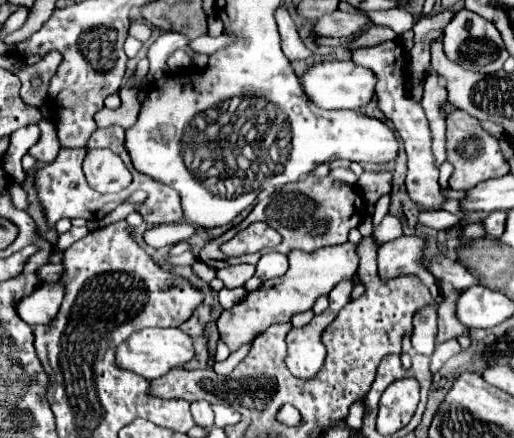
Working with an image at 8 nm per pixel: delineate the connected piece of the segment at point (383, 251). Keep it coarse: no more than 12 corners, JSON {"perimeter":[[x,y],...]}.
{"perimeter":[[401,236],[377,250],[381,280],[415,274],[441,302],[437,280],[421,266],[419,236]]}

